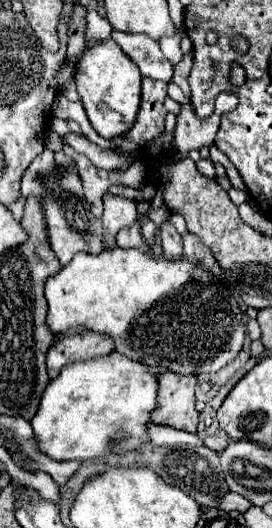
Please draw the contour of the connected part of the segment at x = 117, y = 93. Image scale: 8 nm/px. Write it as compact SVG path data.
M107 40L85 48L77 60L75 82L81 104L97 134L107 140L125 136L129 126L133 126L133 120L137 120L137 112L141 108L141 72L137 72L137 64L133 64L129 56L117 48L117 42Z

